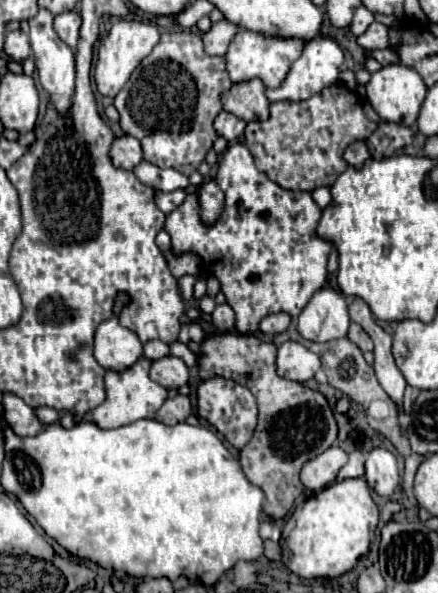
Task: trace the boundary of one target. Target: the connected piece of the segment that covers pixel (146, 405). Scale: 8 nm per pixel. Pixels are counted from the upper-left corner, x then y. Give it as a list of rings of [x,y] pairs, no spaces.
[[[141,358],[131,368],[127,368],[125,372],[109,370],[105,374],[105,388],[107,388],[105,402],[101,406],[89,410],[83,420],[95,422],[99,428],[119,428],[119,426],[137,422],[141,418],[153,418],[155,412],[165,402],[167,390],[149,378],[149,366],[151,366],[151,362]]]

